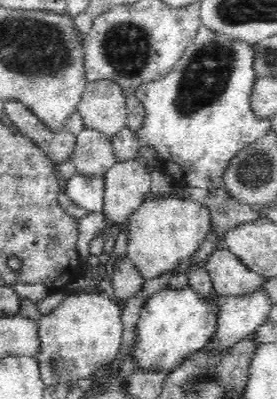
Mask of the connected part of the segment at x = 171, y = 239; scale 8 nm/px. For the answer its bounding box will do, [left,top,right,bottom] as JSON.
[119,191,211,278]

